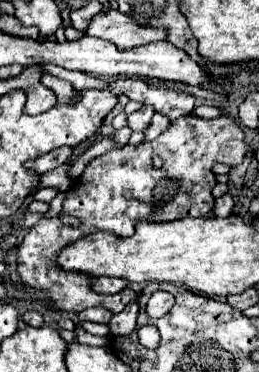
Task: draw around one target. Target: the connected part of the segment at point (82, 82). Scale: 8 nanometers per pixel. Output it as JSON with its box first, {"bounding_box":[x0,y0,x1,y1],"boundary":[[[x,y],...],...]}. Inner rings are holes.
{"bounding_box":[42,63,108,89],"boundary":[[[44,63],[44,69],[42,73],[50,73],[54,77],[60,77],[60,79],[66,79],[74,85],[74,89],[86,89],[86,87],[106,87],[108,81],[106,79],[100,79],[100,77],[92,77],[88,73],[78,73],[78,71],[68,71],[68,69],[62,69],[58,65],[52,65],[52,63]]]}

